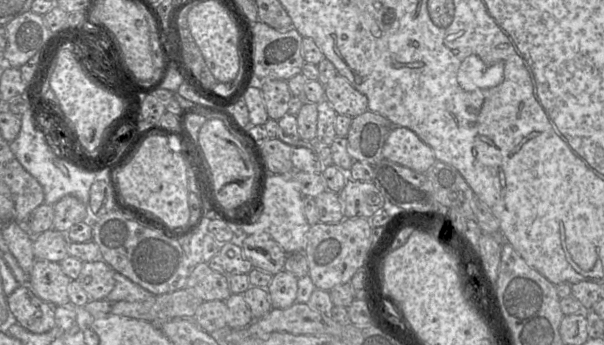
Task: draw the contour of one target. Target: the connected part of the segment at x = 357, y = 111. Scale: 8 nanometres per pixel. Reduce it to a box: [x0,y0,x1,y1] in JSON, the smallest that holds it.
[324,74,368,118]

